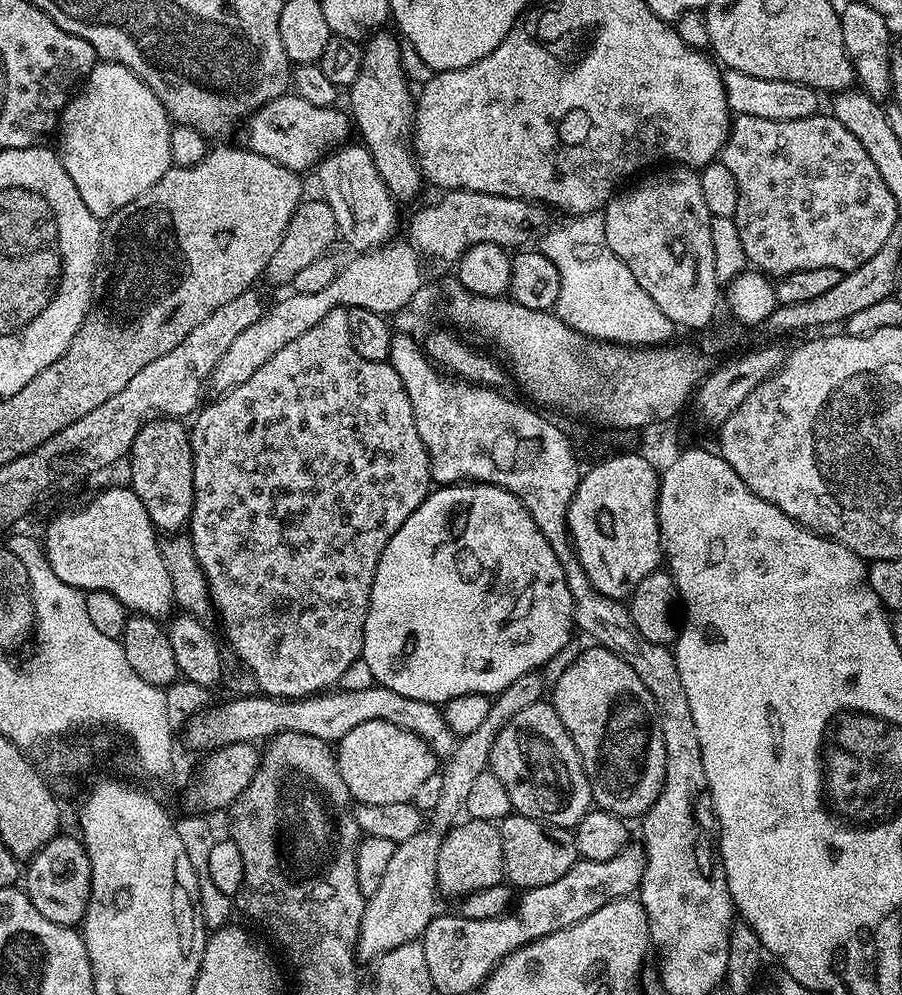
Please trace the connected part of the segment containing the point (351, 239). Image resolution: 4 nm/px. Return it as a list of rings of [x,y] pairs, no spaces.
[[[359,143],[351,144],[327,153],[318,165],[318,173],[320,188],[324,191],[322,198],[330,210],[334,210],[339,239],[345,240],[353,248],[351,251],[359,254],[389,243],[397,235],[400,216],[396,213],[398,202],[390,194],[382,174],[378,174],[378,166],[374,166],[374,158],[368,149]]]

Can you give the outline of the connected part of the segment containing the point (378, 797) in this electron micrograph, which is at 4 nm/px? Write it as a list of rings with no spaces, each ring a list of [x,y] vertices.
[[[362,722],[339,740],[334,751],[348,793],[353,801],[362,804],[415,801],[418,786],[438,772],[438,758],[432,747],[418,734],[394,726],[394,722]]]

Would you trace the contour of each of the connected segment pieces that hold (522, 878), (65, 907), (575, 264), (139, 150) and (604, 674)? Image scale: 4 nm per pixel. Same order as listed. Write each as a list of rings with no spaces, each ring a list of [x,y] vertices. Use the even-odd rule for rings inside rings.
[[[519,814],[499,821],[498,827],[502,838],[504,874],[513,889],[550,886],[550,882],[558,882],[558,878],[562,878],[562,874],[566,874],[566,870],[570,870],[570,866],[577,862],[576,838],[567,828]]]
[[[57,834],[42,850],[27,861],[22,872],[22,891],[34,902],[34,910],[50,922],[58,922],[67,928],[76,928],[83,921],[92,889],[90,858],[79,835]]]
[[[589,214],[568,218],[565,224],[553,223],[539,237],[538,250],[558,266],[558,275],[562,278],[562,290],[558,290],[558,302],[555,311],[562,317],[564,325],[573,332],[596,340],[607,340],[615,344],[629,346],[664,346],[669,343],[672,331],[677,331],[678,326],[662,310],[658,310],[658,302],[638,286],[638,278],[630,274],[626,262],[610,250],[606,242],[606,226],[603,215]]]
[[[96,63],[90,70],[90,74],[84,77],[78,91],[69,100],[68,105],[64,107],[58,125],[58,137],[60,136],[58,155],[62,166],[66,166],[66,174],[70,174],[70,182],[74,182],[74,186],[78,186],[78,194],[82,194],[82,202],[86,202],[86,210],[90,210],[90,214],[94,214],[97,218],[107,218],[113,216],[118,210],[122,210],[122,206],[134,202],[134,198],[138,198],[138,194],[146,194],[146,190],[150,190],[150,186],[154,186],[154,182],[158,182],[158,178],[162,178],[162,174],[166,174],[168,169],[173,167],[172,155],[170,154],[171,129],[172,124],[168,119],[168,112],[162,106],[162,102],[158,102],[154,90],[150,90],[150,86],[146,86],[146,82],[142,82],[142,78],[138,78],[121,64]]]
[[[588,646],[584,653],[577,660],[572,660],[564,668],[564,673],[556,680],[556,685],[551,685],[550,703],[553,710],[558,714],[558,718],[562,718],[562,726],[566,726],[566,730],[570,734],[570,738],[574,738],[574,746],[578,750],[578,754],[582,758],[582,766],[588,775],[590,782],[590,790],[592,791],[592,802],[597,809],[613,812],[615,816],[621,818],[629,818],[628,816],[643,817],[658,798],[658,794],[664,789],[664,775],[666,774],[666,746],[662,742],[662,730],[660,729],[660,720],[656,716],[656,703],[650,694],[650,690],[646,690],[646,686],[642,686],[642,678],[638,678],[638,674],[634,674],[634,670],[629,664],[621,658],[621,656],[612,652],[609,648],[599,646]]]

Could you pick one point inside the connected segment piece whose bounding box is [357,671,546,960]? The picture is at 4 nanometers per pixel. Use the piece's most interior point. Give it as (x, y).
(399, 911)

